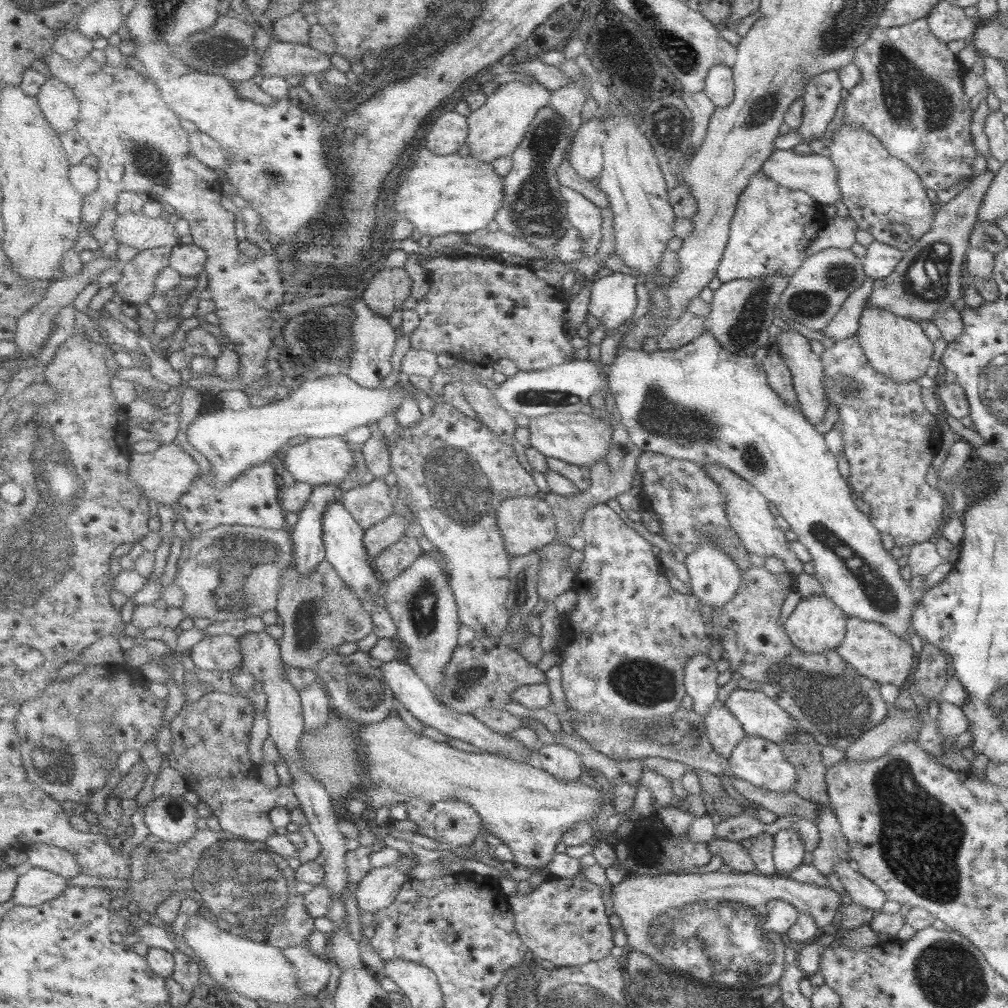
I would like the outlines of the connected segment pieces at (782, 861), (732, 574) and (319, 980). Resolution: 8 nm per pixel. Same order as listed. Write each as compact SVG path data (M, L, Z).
M781 829L772 836L772 861L775 874L787 875L801 864L803 845L793 829Z
M701 540L693 552L687 554L684 562L688 569L690 595L701 604L707 604L711 609L729 603L740 587L741 572L735 560L724 552L719 544Z
M303 947L283 949L285 957L293 962L293 967L299 973L301 991L307 995L316 996L323 991L331 980L331 968L319 956Z

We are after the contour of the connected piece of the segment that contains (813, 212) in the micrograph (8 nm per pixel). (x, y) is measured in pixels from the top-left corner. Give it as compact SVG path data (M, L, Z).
M759 170L752 174L748 179L748 186L739 194L739 202L736 203L735 214L728 228L727 247L715 275L722 283L735 279L763 278L773 273L779 273L787 279L796 271L801 261L809 256L807 250L824 223L825 216L821 213L820 205L806 192L783 188Z

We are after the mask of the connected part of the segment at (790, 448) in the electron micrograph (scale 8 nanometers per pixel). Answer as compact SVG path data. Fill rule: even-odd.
M705 328L698 337L678 349L654 354L628 348L619 351L608 371L603 369L601 363L589 359L574 360L533 372L520 370L513 378L507 377L503 383L497 384L492 391L498 405L509 414L522 414L534 419L558 412L587 410L587 400L595 394L601 394L604 398L606 388L609 388L622 417L621 424L628 428L635 446L644 451L684 459L699 467L705 463L721 465L732 470L737 477L744 478L767 503L775 505L779 516L796 535L796 541L806 548L815 571L814 578L830 602L836 604L846 617L882 624L902 641L909 640L906 630L916 593L911 593L909 582L899 575L896 560L881 546L881 534L871 525L868 515L855 508L853 495L846 481L838 474L837 457L829 452L815 427L797 409L782 402L767 384L762 365L756 365L752 356L729 352Z

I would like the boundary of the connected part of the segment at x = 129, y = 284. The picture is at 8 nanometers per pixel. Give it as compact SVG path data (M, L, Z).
M161 246L139 251L132 261L124 262L123 278L115 285L115 292L132 305L147 302L155 294L155 280L159 270L170 266L173 246Z

